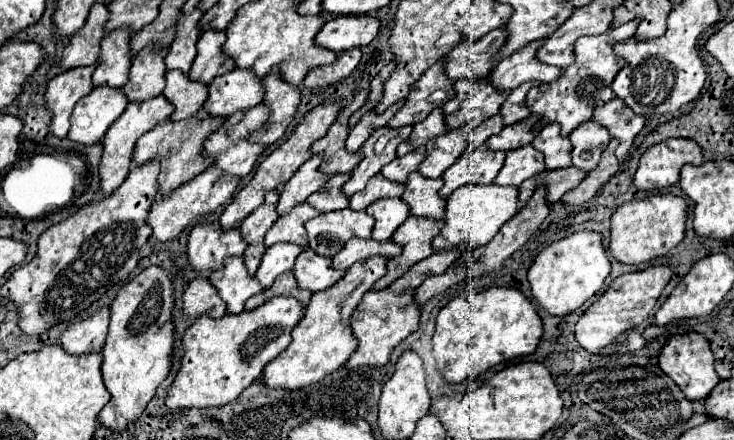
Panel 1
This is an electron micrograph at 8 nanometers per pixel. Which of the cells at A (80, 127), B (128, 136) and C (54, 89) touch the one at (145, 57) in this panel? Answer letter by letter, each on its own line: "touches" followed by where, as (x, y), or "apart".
A: touches (124, 94)
B: touches (145, 99)
C: apart

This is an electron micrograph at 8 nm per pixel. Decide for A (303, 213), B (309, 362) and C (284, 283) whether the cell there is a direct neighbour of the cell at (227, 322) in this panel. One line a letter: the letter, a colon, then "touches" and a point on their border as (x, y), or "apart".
A: apart
B: touches (286, 346)
C: touches (274, 297)

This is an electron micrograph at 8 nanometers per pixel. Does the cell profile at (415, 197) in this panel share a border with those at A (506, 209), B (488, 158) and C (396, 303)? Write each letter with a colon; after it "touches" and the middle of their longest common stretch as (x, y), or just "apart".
A: touches (444, 208)
B: touches (440, 189)
C: apart

